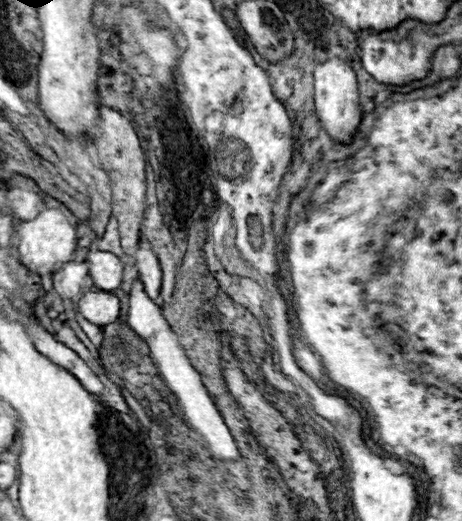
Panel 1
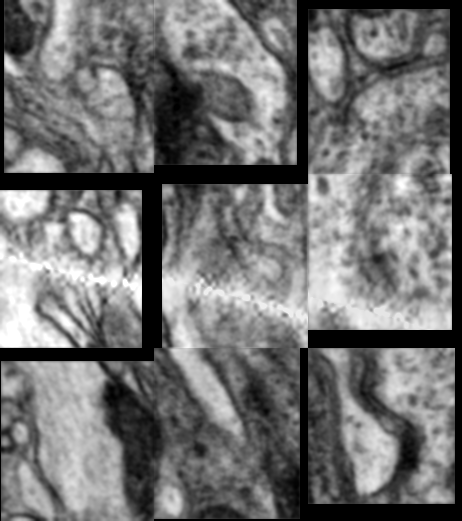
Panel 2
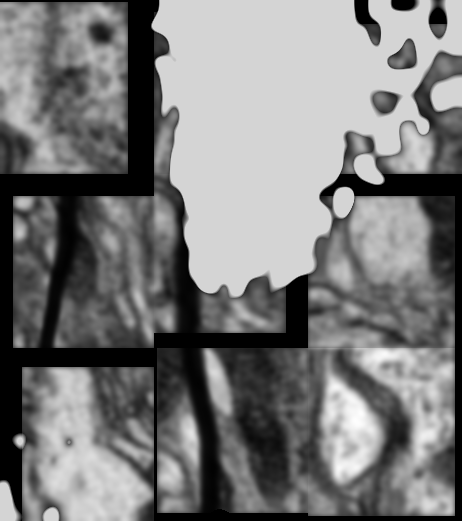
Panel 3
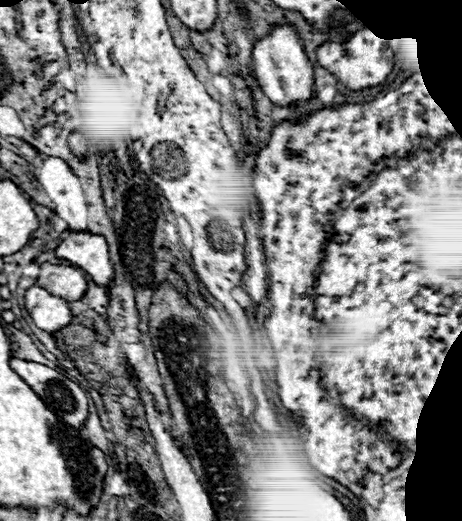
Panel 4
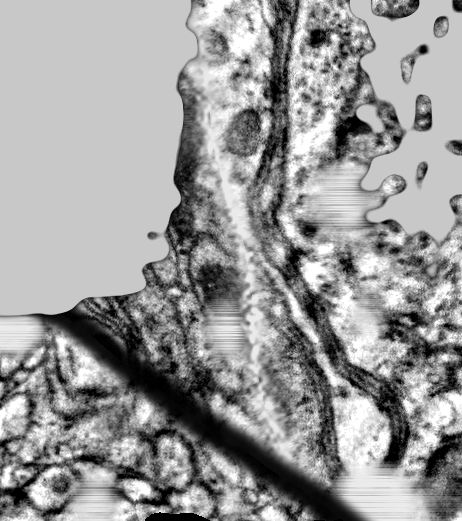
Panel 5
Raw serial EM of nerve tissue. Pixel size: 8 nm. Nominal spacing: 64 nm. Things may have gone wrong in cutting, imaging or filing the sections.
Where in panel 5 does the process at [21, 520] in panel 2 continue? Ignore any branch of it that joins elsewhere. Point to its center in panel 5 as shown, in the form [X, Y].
[23, 474]

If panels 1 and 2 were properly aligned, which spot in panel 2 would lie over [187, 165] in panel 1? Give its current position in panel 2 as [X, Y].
[172, 99]

